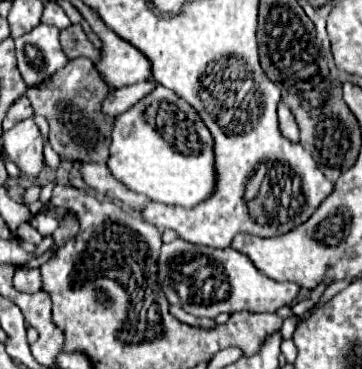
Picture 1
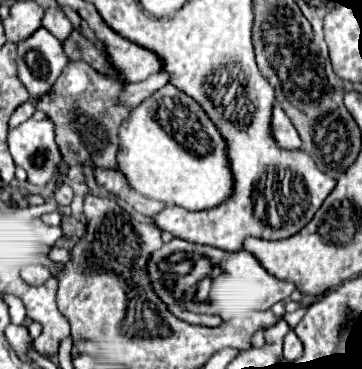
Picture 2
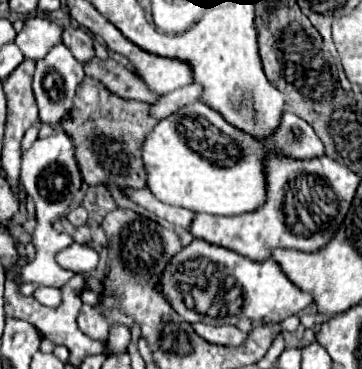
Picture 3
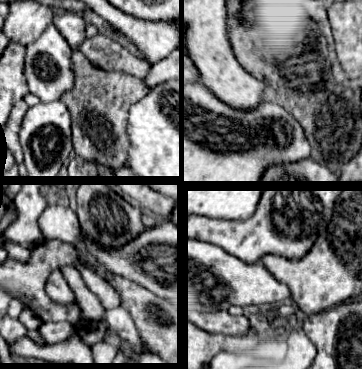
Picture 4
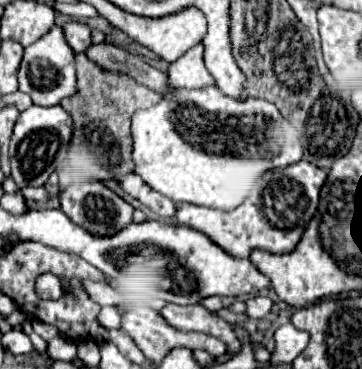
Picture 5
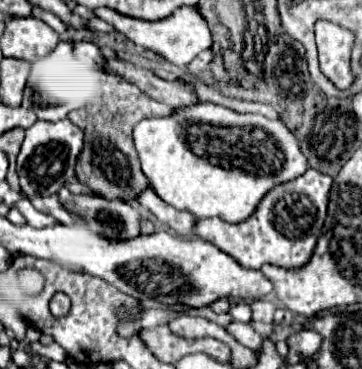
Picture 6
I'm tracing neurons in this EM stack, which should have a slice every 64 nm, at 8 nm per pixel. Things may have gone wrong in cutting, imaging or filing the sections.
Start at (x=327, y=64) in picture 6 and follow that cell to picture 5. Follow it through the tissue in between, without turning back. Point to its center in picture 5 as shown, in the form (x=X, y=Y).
(x=342, y=31)

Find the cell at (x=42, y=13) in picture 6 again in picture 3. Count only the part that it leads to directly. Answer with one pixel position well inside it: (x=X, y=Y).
(x=47, y=3)

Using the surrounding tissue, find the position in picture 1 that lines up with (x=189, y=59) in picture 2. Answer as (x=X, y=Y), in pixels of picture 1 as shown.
(x=191, y=62)

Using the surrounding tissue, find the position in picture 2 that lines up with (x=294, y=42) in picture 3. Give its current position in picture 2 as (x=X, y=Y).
(x=282, y=30)

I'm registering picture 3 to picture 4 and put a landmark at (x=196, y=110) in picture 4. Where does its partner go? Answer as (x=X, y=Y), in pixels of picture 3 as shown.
(x=211, y=128)

